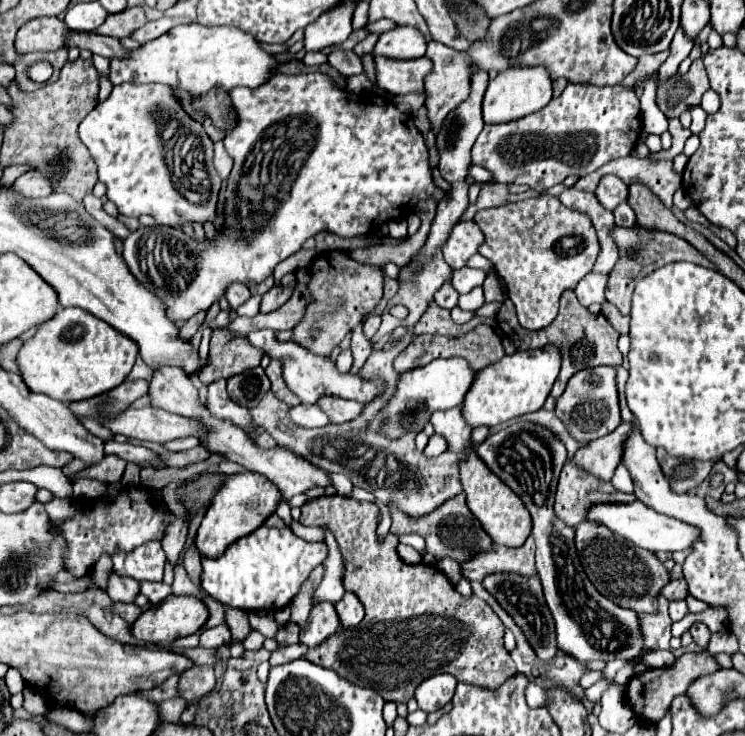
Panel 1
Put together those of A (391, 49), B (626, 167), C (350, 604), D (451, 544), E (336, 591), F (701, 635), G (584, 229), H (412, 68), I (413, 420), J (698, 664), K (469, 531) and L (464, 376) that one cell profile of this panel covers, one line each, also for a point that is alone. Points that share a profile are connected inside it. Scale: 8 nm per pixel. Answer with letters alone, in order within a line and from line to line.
A
B
C
D K
E
F
G
H
I L
J

